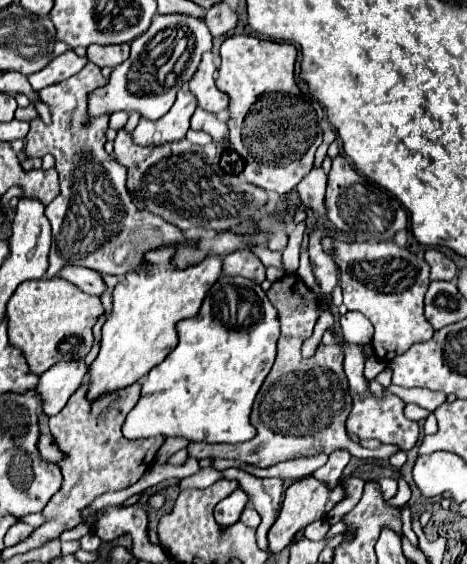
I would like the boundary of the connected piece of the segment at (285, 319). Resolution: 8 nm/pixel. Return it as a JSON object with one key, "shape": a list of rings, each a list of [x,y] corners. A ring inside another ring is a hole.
{"shape":[[[284,276],[282,280],[274,282],[268,290],[270,302],[278,308],[280,314],[280,340],[278,340],[278,356],[270,370],[270,376],[266,378],[266,384],[262,384],[250,422],[256,428],[254,440],[240,444],[238,450],[230,450],[230,444],[210,444],[210,450],[206,450],[206,456],[218,456],[218,458],[234,458],[242,460],[252,466],[268,468],[278,462],[286,462],[298,456],[316,456],[316,454],[332,454],[334,450],[348,450],[352,456],[366,460],[388,460],[398,448],[382,444],[378,450],[366,450],[360,444],[352,442],[346,434],[346,416],[350,414],[352,396],[348,392],[346,376],[342,370],[342,348],[332,344],[320,344],[316,356],[302,358],[300,348],[306,338],[312,336],[314,324],[320,318],[318,306],[328,308],[322,296],[314,294],[300,276]],[[322,368],[322,370],[314,370]],[[252,448],[260,450],[256,454],[250,454]]]}

